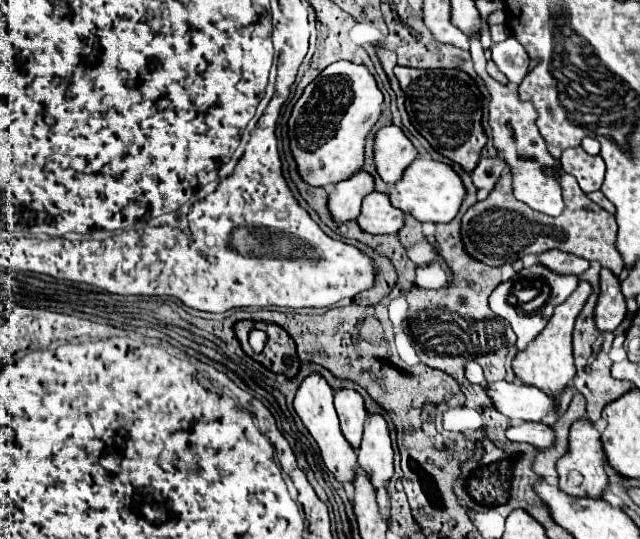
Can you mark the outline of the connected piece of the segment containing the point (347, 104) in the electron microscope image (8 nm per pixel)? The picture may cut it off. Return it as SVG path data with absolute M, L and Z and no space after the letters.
M338 61L328 65L302 93L298 103L292 109L288 121L288 139L290 151L296 159L300 179L310 187L326 187L332 183L340 183L350 179L364 163L364 141L374 123L382 113L384 95L376 87L372 73L364 65L356 65L350 61Z

